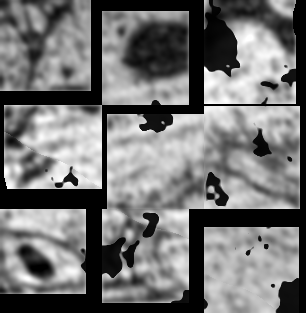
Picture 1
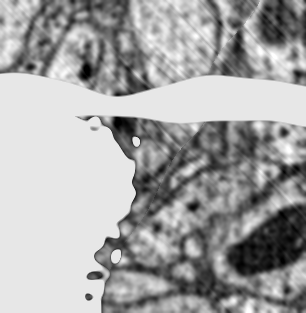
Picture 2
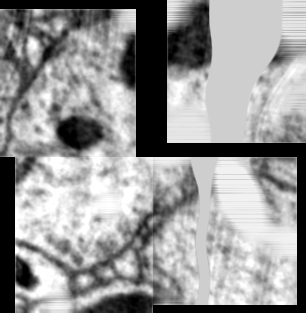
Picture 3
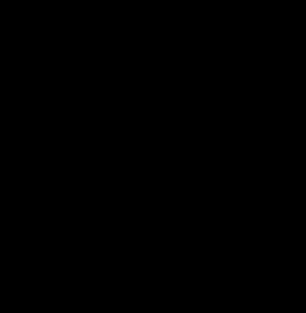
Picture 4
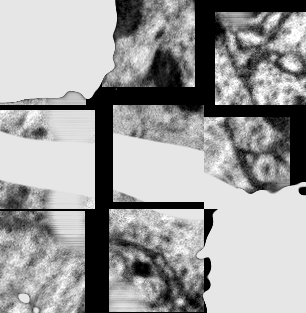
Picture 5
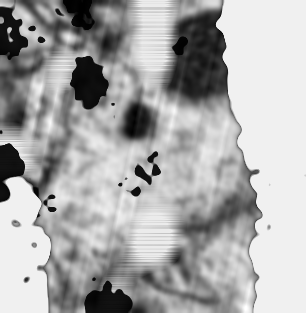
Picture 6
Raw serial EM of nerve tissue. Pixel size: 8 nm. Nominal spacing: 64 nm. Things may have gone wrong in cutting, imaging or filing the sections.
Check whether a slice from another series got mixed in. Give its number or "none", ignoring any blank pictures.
2

